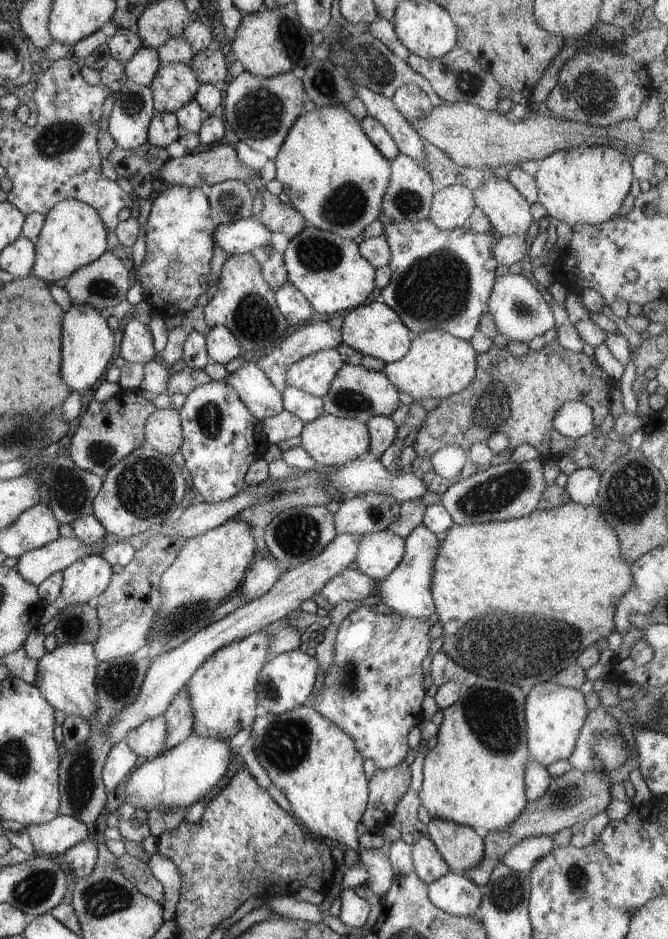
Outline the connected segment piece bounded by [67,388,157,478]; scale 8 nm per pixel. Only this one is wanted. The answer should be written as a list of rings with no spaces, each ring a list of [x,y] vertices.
[[[120,389],[118,394],[106,402],[92,399],[81,414],[78,428],[72,436],[68,457],[82,470],[104,478],[105,474],[125,456],[146,445],[145,424],[147,418],[156,412],[156,405],[142,395],[142,390]]]

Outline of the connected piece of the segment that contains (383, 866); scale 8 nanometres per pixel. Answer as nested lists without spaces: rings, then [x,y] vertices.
[[[379,849],[360,850],[358,853],[367,867],[368,878],[365,884],[378,896],[386,894],[396,877],[389,858]]]

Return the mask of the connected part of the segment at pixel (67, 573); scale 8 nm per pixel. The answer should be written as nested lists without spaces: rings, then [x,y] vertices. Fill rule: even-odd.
[[[98,555],[76,559],[63,571],[63,585],[59,602],[61,606],[86,605],[93,603],[97,596],[108,588],[114,574],[112,565]]]

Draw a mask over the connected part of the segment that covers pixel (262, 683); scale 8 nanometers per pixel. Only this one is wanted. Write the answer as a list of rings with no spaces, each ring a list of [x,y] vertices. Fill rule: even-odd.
[[[304,647],[273,656],[260,671],[256,687],[258,702],[267,713],[279,715],[304,704],[311,698],[312,688],[318,676],[319,664],[308,655]]]

